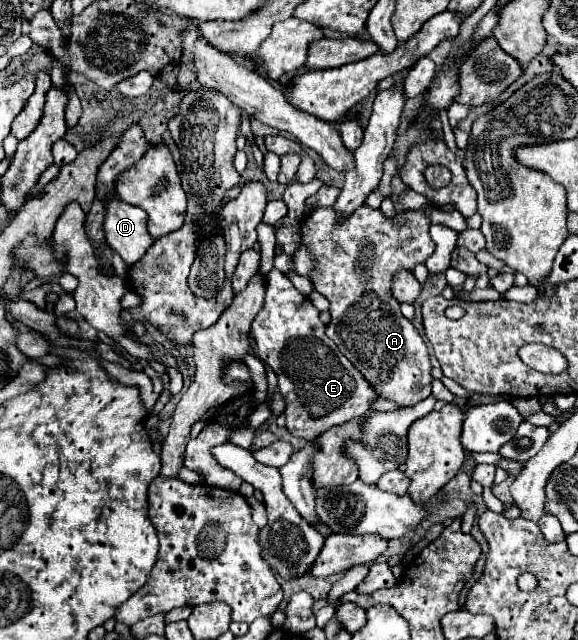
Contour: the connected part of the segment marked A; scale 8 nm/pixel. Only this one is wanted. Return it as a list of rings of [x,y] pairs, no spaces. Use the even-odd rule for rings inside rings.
[[[360,206],[360,210],[356,210],[348,222],[344,222],[344,226],[336,226],[336,214],[332,214],[332,208],[318,208],[300,222],[302,242],[308,242],[312,254],[316,254],[316,278],[312,278],[314,288],[330,302],[330,322],[326,324],[326,336],[360,370],[378,398],[390,400],[402,408],[414,406],[430,396],[432,364],[424,340],[412,322],[402,316],[400,304],[392,298],[390,280],[398,268],[408,268],[412,272],[416,264],[424,264],[434,252],[434,242],[428,234],[428,228],[428,218],[418,210],[388,220],[380,210],[372,210],[368,206]]]

